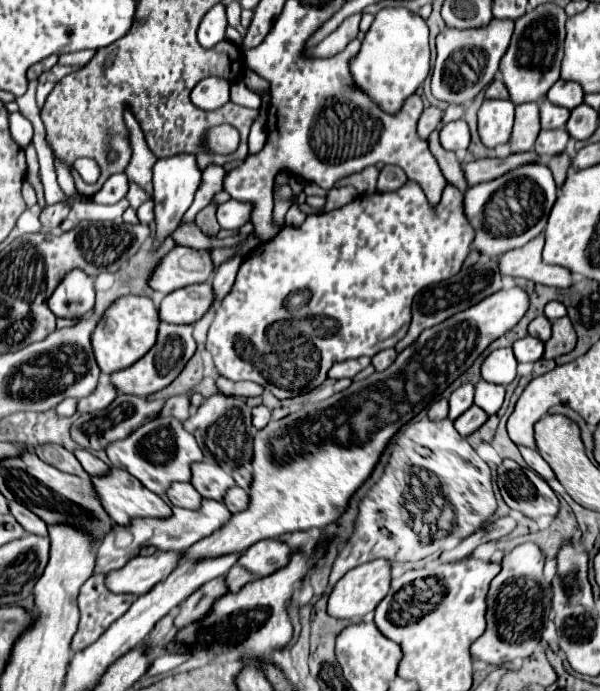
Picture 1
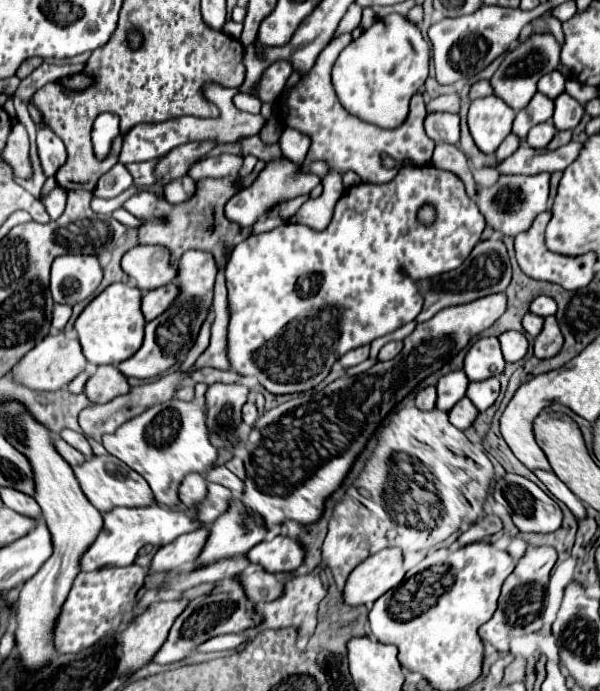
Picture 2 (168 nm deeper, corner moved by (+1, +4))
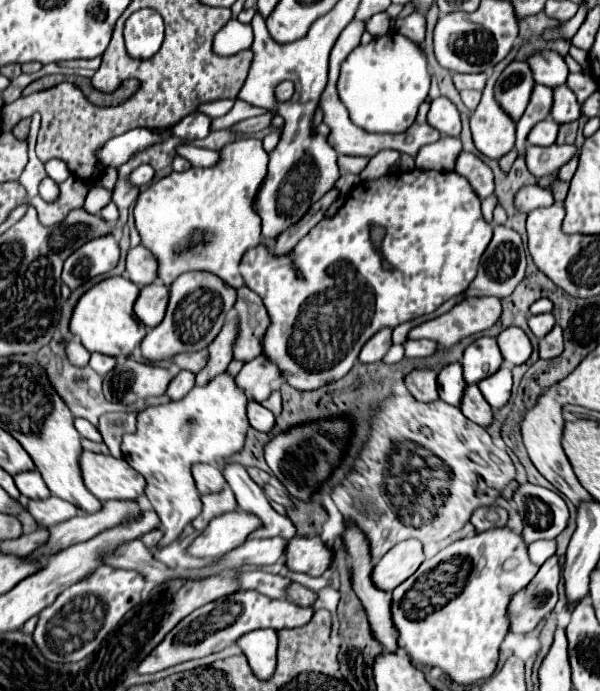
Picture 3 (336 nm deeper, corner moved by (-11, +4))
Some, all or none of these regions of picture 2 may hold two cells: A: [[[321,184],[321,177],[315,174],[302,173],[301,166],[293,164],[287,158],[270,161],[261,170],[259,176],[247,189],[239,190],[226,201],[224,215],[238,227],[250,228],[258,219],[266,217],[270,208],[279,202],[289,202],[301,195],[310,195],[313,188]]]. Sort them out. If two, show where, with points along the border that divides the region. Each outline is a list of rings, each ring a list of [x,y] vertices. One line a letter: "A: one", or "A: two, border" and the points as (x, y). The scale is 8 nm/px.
A: one

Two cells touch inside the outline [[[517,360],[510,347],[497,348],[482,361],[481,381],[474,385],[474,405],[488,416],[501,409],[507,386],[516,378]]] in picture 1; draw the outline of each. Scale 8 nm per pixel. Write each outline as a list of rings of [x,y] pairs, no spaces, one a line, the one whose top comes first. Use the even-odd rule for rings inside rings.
[[[497,348],[482,361],[480,375],[490,384],[508,386],[518,374],[517,365],[512,348]]]
[[[481,379],[474,385],[474,405],[492,416],[501,409],[506,394],[506,385],[490,384]]]

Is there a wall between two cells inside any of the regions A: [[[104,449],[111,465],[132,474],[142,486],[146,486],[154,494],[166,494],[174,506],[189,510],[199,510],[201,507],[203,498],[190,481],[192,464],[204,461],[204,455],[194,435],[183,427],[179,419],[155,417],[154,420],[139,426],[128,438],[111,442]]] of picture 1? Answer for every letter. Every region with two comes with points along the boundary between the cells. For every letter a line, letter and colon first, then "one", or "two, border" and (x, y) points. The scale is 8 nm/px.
A: two, border (189, 482), (174, 481), (167, 488), (166, 493)

